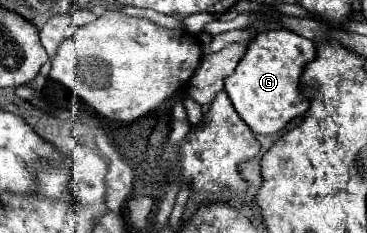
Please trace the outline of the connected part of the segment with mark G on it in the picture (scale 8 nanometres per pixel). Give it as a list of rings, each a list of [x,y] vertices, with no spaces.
[[[285,28],[261,32],[247,46],[237,70],[225,78],[225,92],[253,134],[275,134],[295,116],[307,112],[309,100],[301,94],[299,82],[305,64],[315,60],[315,56],[317,48],[311,40]]]

